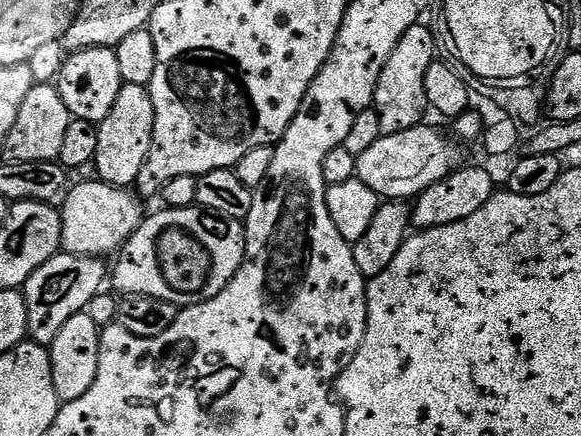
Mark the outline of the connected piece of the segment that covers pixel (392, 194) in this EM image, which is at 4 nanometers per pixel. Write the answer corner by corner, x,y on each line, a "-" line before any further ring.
428,126
381,135
370,149
366,149
366,153
356,156
355,178
370,185
370,189
374,189
374,193
384,201
415,200
424,190
442,181
465,162
464,155
455,138
447,139
438,128

